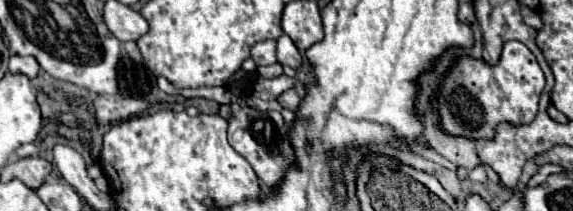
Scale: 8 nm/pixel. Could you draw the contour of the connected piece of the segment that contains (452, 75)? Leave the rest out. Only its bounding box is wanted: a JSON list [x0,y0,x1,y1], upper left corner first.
[437,42,543,138]

